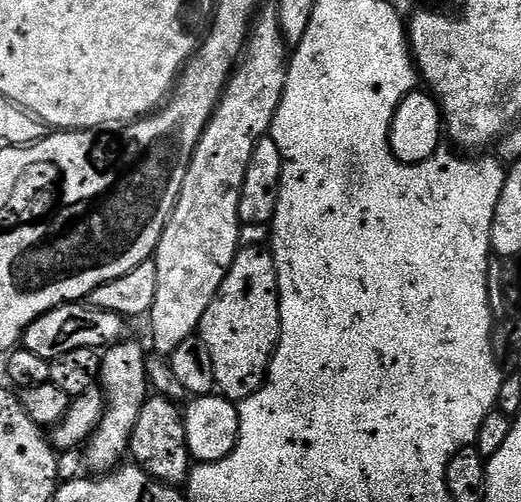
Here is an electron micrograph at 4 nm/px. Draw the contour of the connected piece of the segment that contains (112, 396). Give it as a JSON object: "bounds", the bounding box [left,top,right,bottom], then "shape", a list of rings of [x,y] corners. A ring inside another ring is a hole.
{"bounds":[84,340,148,474],"shape":[[[130,340],[110,345],[101,353],[102,370],[100,387],[106,394],[106,413],[100,426],[92,433],[84,445],[86,464],[94,474],[109,474],[127,459],[130,450],[132,430],[136,430],[136,418],[140,418],[140,410],[148,399],[148,381],[146,378],[145,352],[136,341]]]}

